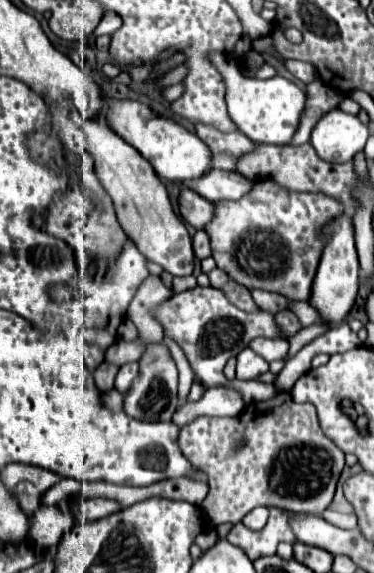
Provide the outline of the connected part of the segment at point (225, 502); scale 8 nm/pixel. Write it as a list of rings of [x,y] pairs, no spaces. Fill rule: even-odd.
[[[278,391],[268,401],[250,403],[244,413],[236,417],[196,417],[192,423],[180,427],[178,445],[184,457],[208,479],[210,493],[202,501],[202,513],[212,525],[240,523],[254,507],[278,507],[292,513],[322,515],[334,497],[336,483],[346,465],[344,453],[320,429],[316,409],[310,403],[294,403],[284,391]]]

